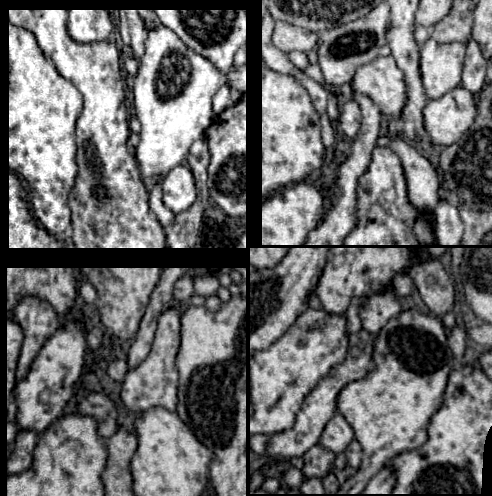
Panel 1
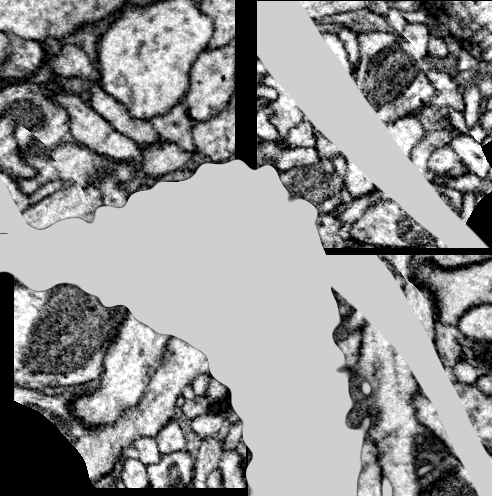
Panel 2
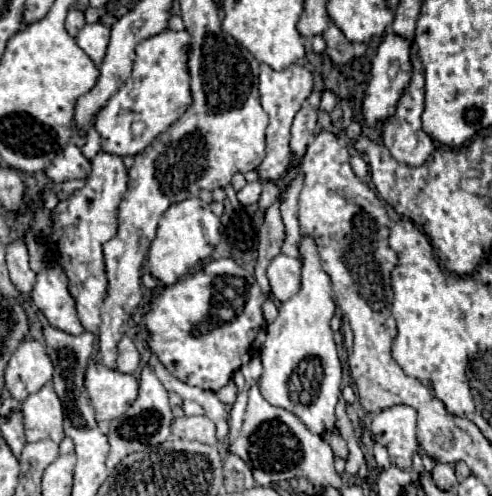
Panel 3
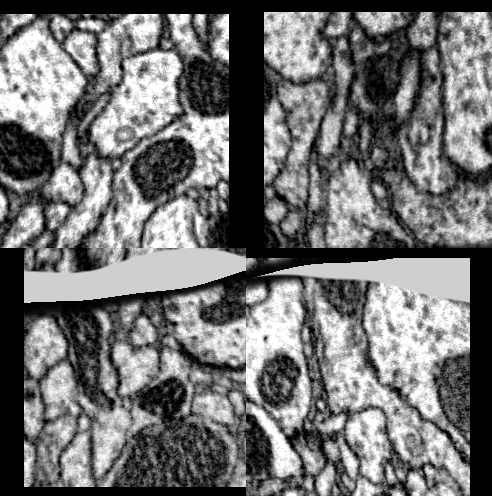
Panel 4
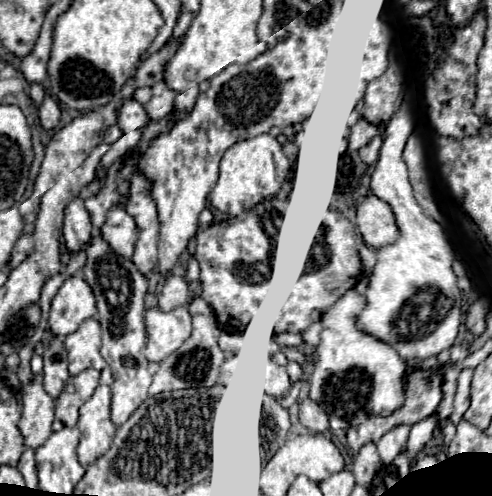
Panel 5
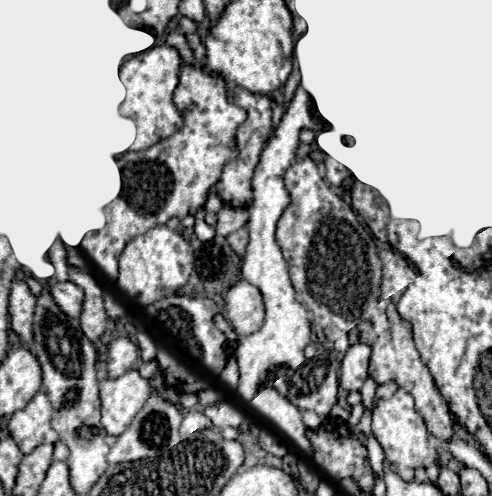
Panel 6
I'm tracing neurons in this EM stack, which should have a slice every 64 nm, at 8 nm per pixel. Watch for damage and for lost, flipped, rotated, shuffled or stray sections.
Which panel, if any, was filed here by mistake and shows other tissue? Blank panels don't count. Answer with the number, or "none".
2

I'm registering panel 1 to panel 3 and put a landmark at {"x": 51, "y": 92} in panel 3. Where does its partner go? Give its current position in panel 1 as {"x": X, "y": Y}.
{"x": 385, "y": 387}

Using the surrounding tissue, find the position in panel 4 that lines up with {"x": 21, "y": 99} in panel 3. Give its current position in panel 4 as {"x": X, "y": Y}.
{"x": 10, "y": 106}

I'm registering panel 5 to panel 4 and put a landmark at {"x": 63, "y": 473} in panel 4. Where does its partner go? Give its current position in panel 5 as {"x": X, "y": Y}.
{"x": 80, "y": 420}

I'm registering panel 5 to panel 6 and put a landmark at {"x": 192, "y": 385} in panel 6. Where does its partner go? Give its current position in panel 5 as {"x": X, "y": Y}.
{"x": 239, "y": 330}

